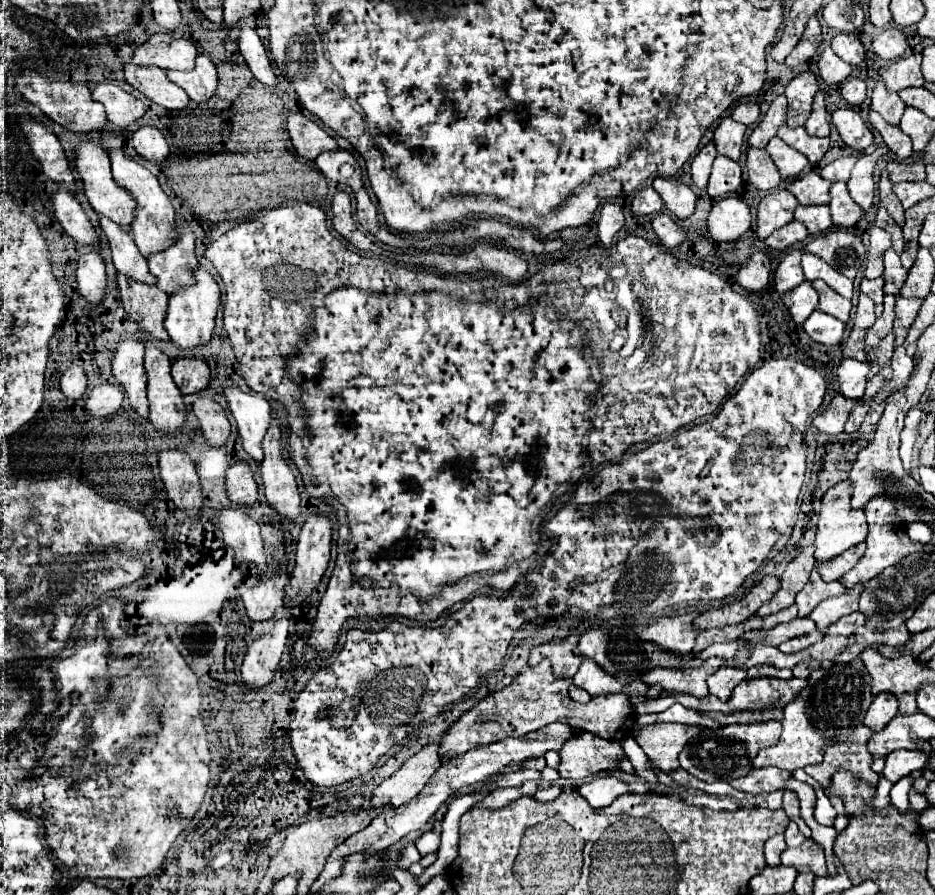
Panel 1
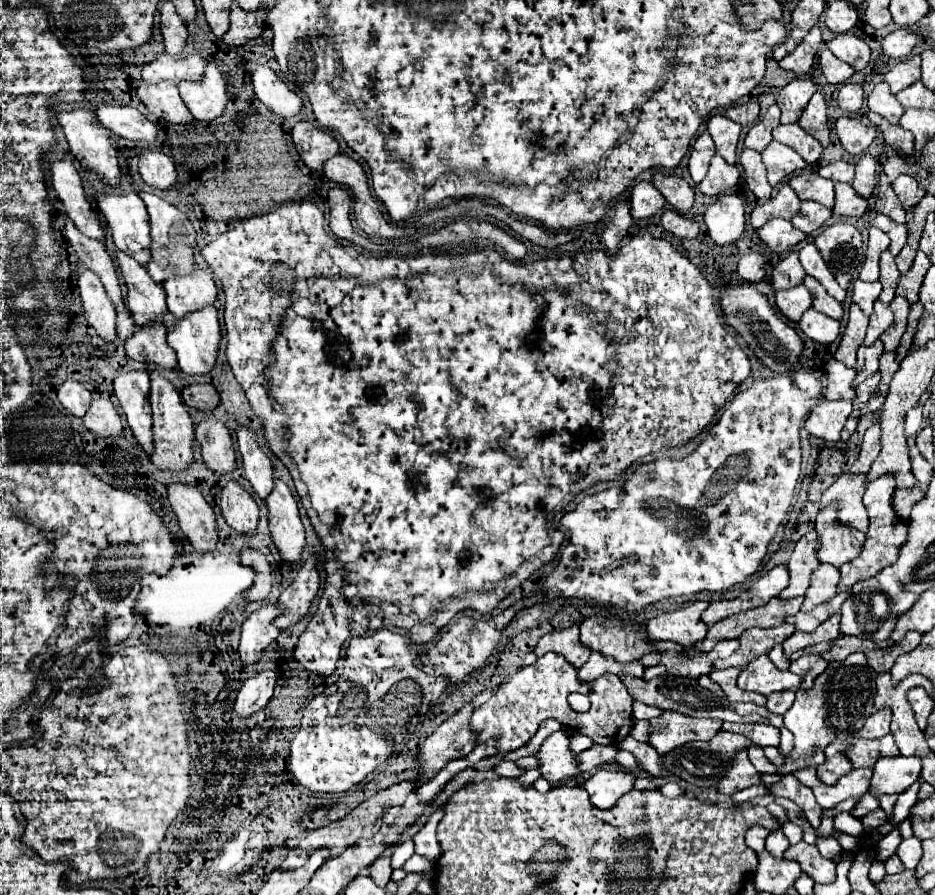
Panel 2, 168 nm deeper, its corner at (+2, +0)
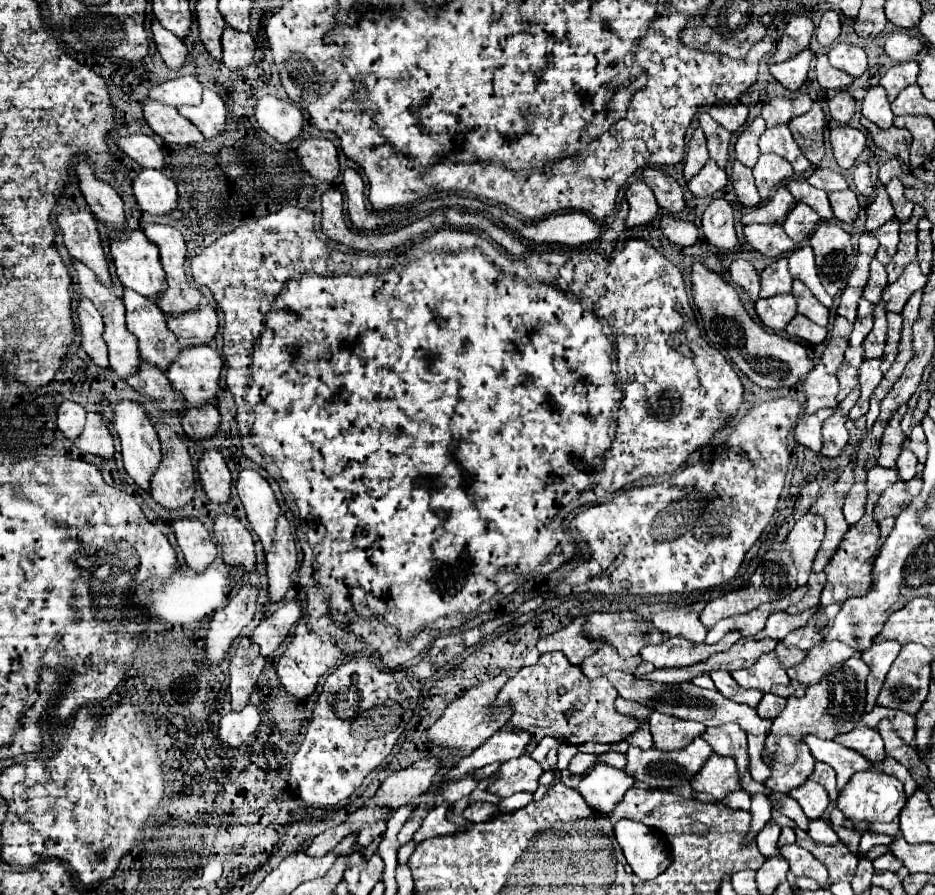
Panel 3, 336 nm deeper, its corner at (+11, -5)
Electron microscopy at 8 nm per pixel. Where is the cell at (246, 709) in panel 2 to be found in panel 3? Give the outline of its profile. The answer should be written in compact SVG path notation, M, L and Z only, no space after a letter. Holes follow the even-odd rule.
M248 703L242 711L230 711L220 719L220 739L228 747L240 747L256 731L258 723L258 707Z

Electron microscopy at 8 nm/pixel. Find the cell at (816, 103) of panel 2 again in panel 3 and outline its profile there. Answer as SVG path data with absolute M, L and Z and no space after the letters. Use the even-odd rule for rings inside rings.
M814 103L808 113L792 119L788 127L810 163L820 163L824 157L824 113L820 105Z

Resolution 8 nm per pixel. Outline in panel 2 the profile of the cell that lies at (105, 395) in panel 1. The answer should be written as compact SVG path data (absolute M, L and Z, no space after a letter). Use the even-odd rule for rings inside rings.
M105 398L93 400L83 422L85 428L89 428L89 432L93 432L99 438L119 438L123 432L123 424L115 406L111 404L111 400Z

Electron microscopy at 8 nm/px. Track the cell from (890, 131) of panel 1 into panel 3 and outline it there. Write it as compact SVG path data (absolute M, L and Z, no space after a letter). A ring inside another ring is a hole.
M862 119L860 123L862 123L862 127L866 127L866 131L872 135L874 143L880 149L900 157L902 161L908 161L908 149L910 149L910 141L912 141L908 129L898 129L898 127L880 129L874 123L870 123L868 119Z

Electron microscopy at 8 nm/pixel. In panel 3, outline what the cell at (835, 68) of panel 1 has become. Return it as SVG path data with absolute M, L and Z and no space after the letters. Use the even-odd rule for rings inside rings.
M826 55L816 57L816 75L818 75L820 87L824 87L824 89L844 89L854 81L854 77L850 77L848 73L840 71L840 69L834 69L828 63Z

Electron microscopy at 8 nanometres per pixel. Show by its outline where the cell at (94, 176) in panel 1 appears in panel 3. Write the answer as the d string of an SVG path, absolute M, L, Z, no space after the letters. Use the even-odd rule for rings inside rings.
M120 231L116 233L116 237L110 239L110 253L116 265L116 273L118 279L122 281L124 287L134 289L136 293L154 299L162 289L164 289L164 271L160 265L160 257L158 257L158 249L156 245L152 245L150 241L146 241L142 231Z

